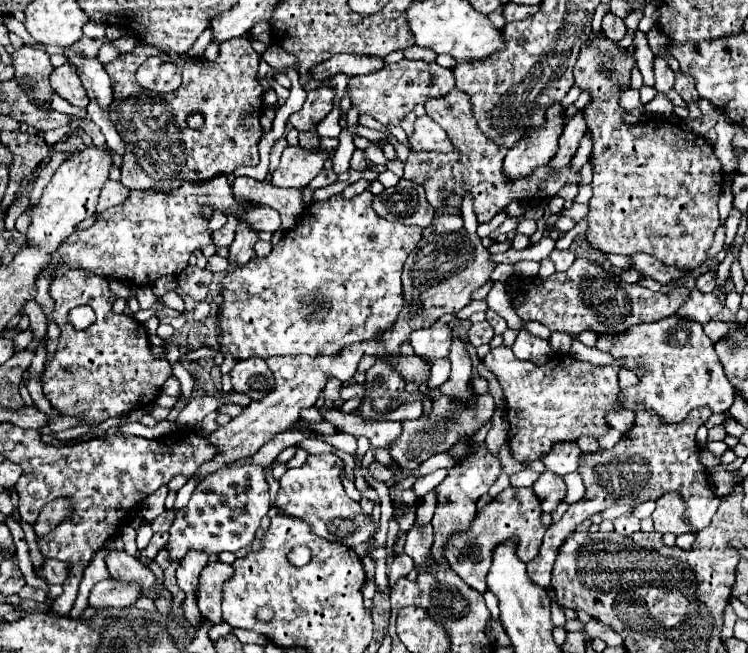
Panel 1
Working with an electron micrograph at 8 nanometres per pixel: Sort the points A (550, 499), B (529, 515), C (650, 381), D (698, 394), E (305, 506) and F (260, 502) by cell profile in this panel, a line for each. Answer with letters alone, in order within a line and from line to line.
A
B
C D
E
F

